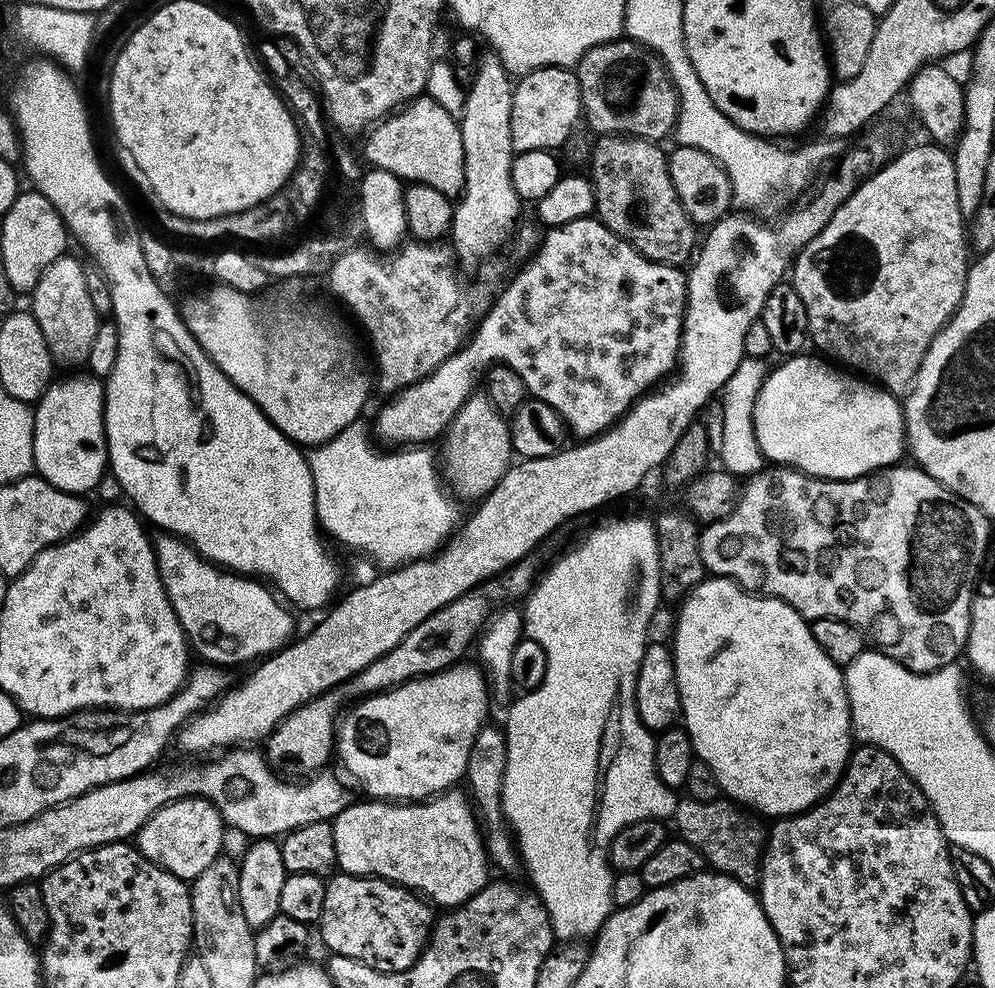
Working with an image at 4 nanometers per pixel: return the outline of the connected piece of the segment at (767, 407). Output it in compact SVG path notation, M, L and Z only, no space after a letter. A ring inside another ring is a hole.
M808 355L787 357L783 361L785 364L778 365L773 372L765 375L764 385L756 395L752 421L765 461L776 466L797 468L807 476L817 476L820 480L853 480L901 463L906 456L901 401L871 379L841 370L819 355Z

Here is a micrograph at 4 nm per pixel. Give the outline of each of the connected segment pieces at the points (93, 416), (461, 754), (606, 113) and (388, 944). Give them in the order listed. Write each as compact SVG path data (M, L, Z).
M68 374L65 380L57 379L49 384L39 400L35 401L34 411L34 458L35 471L46 482L50 482L58 490L88 494L88 491L103 478L109 467L108 439L104 433L104 385L101 377L91 374Z
M457 662L431 676L418 676L397 688L365 696L339 717L335 755L340 755L345 770L360 780L369 797L389 802L423 802L455 789L459 785L456 783L465 779L470 750L487 721L484 719L488 716L488 696L490 700L490 684L485 673L475 663L468 663Z
M621 38L599 48L591 48L575 69L580 83L580 106L583 115L588 116L588 124L596 134L618 136L640 136L653 142L663 141L663 136L671 137L676 126L676 115L680 112L680 98L668 77L659 56L641 50L635 40Z
M336 874L326 883L326 902L322 902L322 914L318 921L320 936L329 953L354 958L379 972L401 972L410 966L424 950L434 927L433 905L417 893L371 876L349 876Z

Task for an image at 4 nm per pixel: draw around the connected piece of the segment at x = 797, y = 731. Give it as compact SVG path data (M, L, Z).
M724 576L705 578L695 589L679 601L680 617L676 620L676 641L671 641L672 657L676 660L676 681L680 691L680 715L682 728L692 744L693 753L714 770L720 791L729 801L735 802L761 817L783 818L795 816L819 804L840 782L844 767L854 747L852 715L848 705L848 695L844 689L844 674L841 665L833 662L814 642L809 621L799 616L786 602L775 600L773 596L761 596L744 591L740 585Z

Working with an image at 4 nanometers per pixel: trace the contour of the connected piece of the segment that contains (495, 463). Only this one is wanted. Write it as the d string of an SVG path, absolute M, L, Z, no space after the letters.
M473 394L464 401L458 414L448 425L442 443L444 443L442 476L447 487L461 501L464 499L476 502L487 496L496 489L496 483L514 463L512 429L509 421L505 413L499 412L484 394Z

